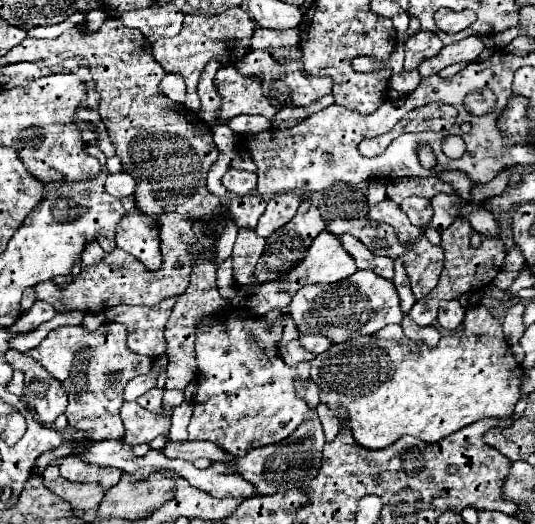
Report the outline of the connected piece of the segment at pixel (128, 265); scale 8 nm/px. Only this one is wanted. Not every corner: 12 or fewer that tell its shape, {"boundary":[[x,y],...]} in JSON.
{"boundary":[[160,218],[162,268],[122,250],[82,268],[66,288],[32,290],[58,312],[154,306],[188,286],[194,244],[218,226]]}

